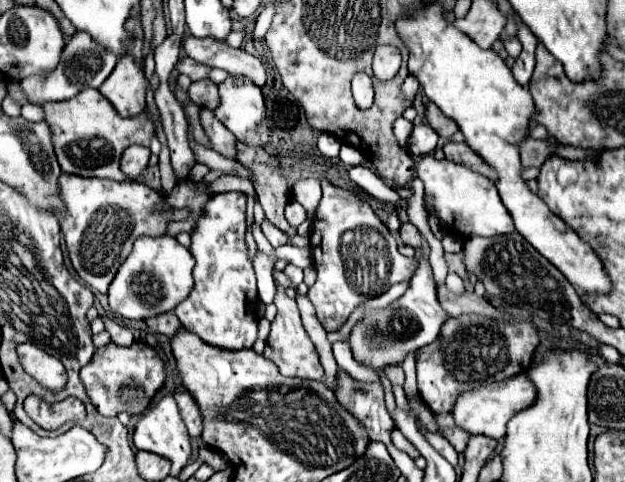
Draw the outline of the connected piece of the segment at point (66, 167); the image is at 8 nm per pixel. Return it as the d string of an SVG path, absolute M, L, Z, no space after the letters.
M83 89L73 99L45 103L41 109L45 111L45 123L51 129L57 161L63 173L69 175L127 181L129 177L125 177L119 169L121 153L135 143L149 147L155 133L153 123L143 113L129 119L119 117L113 105L97 89Z

